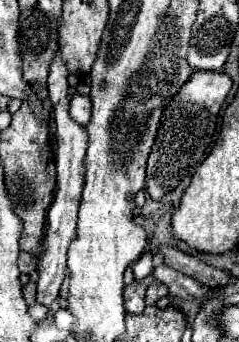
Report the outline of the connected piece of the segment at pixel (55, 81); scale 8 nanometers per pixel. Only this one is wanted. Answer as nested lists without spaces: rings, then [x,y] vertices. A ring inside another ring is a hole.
[[[59,53],[55,55],[51,63],[51,73],[49,73],[49,97],[53,103],[53,113],[55,113],[55,135],[57,135],[57,193],[53,199],[53,205],[47,213],[47,245],[45,253],[39,259],[39,281],[37,281],[37,301],[41,305],[51,305],[57,295],[59,287],[63,281],[63,271],[65,271],[65,261],[67,261],[67,247],[71,239],[75,237],[75,227],[77,227],[77,213],[79,213],[79,203],[81,203],[81,191],[83,191],[83,175],[85,175],[85,151],[87,151],[87,133],[83,131],[81,125],[77,125],[67,109],[69,109],[69,85],[67,85],[67,67],[63,67],[63,61]]]

